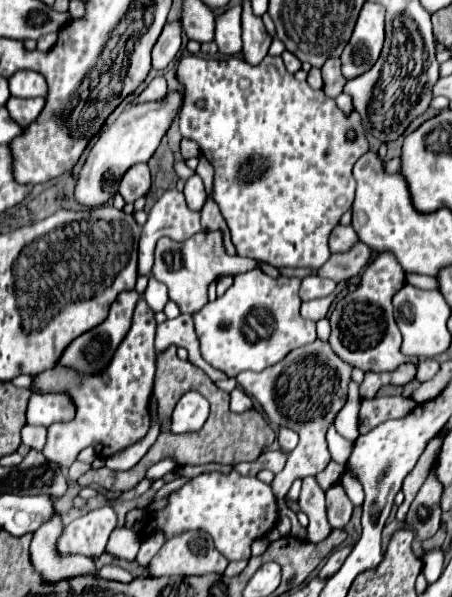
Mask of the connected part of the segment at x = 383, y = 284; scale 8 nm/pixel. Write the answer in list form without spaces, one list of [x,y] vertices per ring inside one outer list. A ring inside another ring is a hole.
[[[380,252],[364,270],[358,288],[352,294],[346,294],[334,308],[330,316],[330,344],[334,352],[348,364],[364,372],[390,372],[396,370],[402,362],[410,358],[402,356],[400,344],[402,336],[394,324],[394,294],[406,284],[406,274],[394,254]]]

